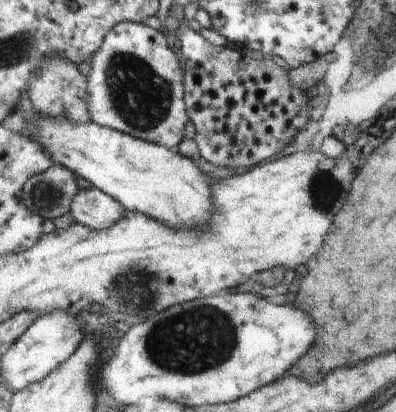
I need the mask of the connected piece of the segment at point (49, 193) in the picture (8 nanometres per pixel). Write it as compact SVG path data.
M56 164L46 173L31 177L24 190L26 205L51 220L68 213L74 196L80 191L76 176L67 167Z

